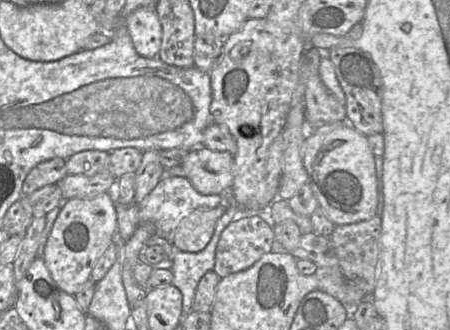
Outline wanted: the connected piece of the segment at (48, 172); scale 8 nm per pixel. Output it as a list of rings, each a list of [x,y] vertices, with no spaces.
[[[53,158],[37,164],[26,176],[22,193],[28,196],[36,190],[51,184],[58,184],[67,176],[66,160]]]

